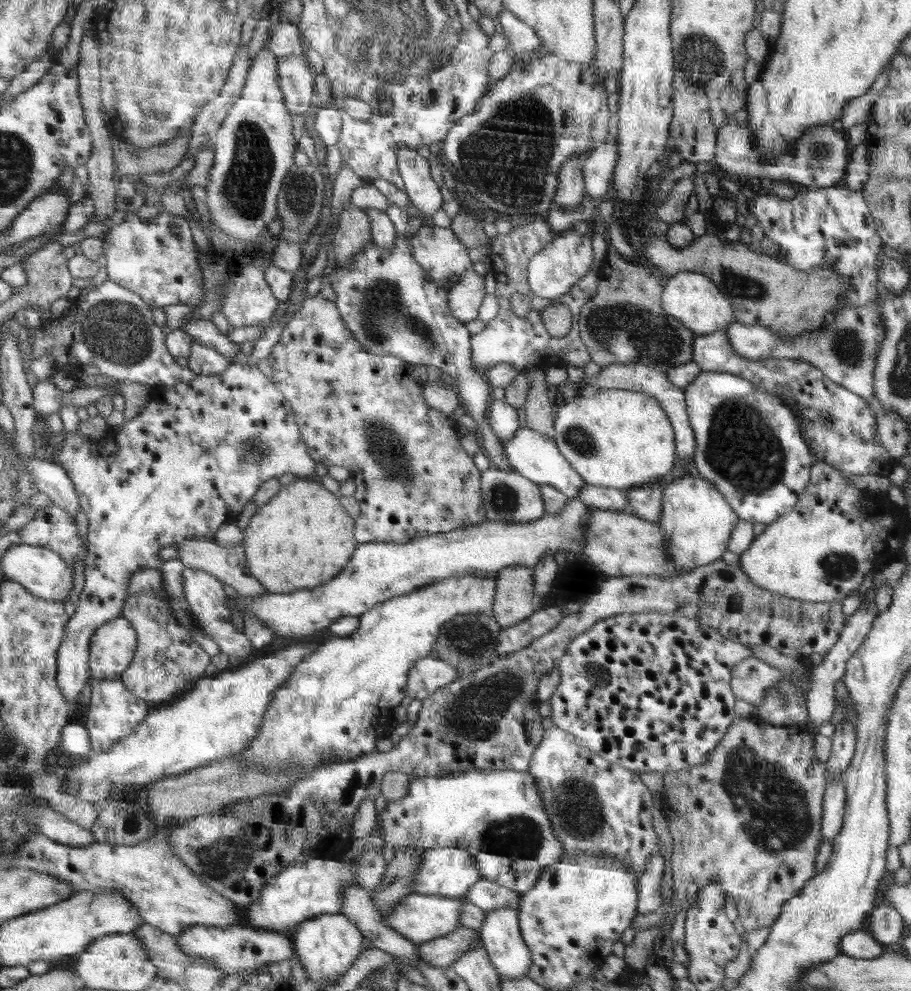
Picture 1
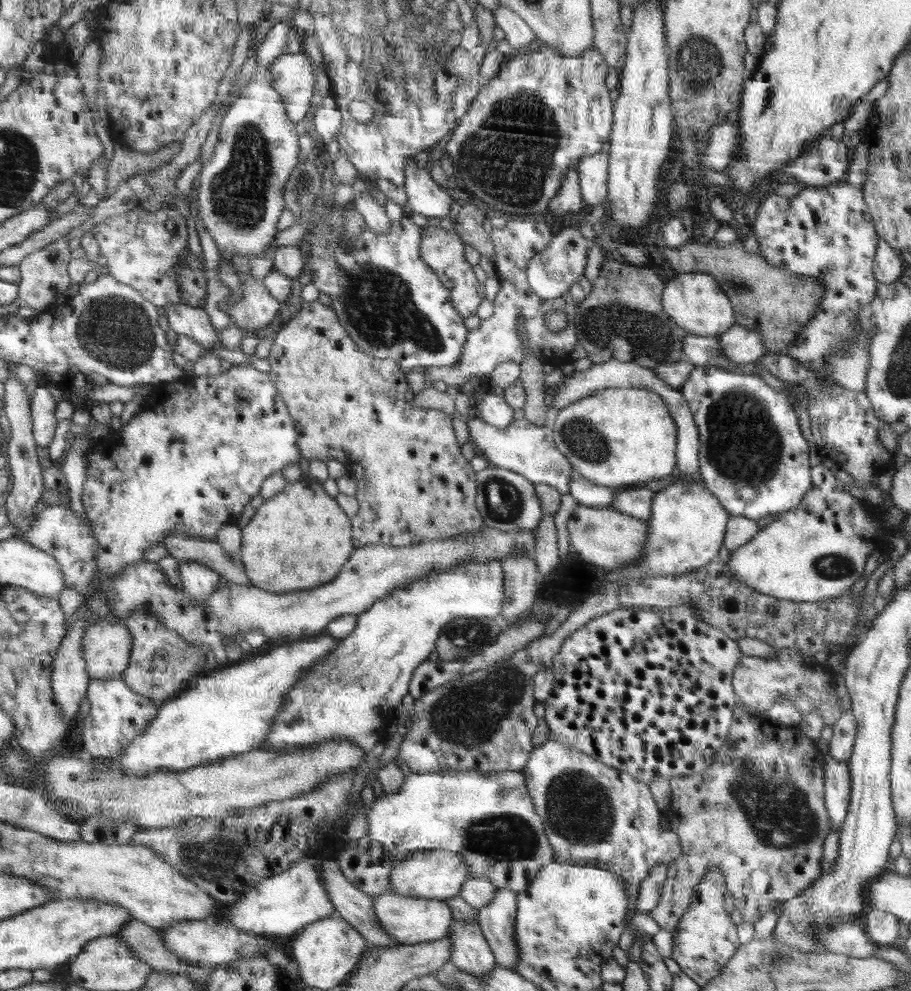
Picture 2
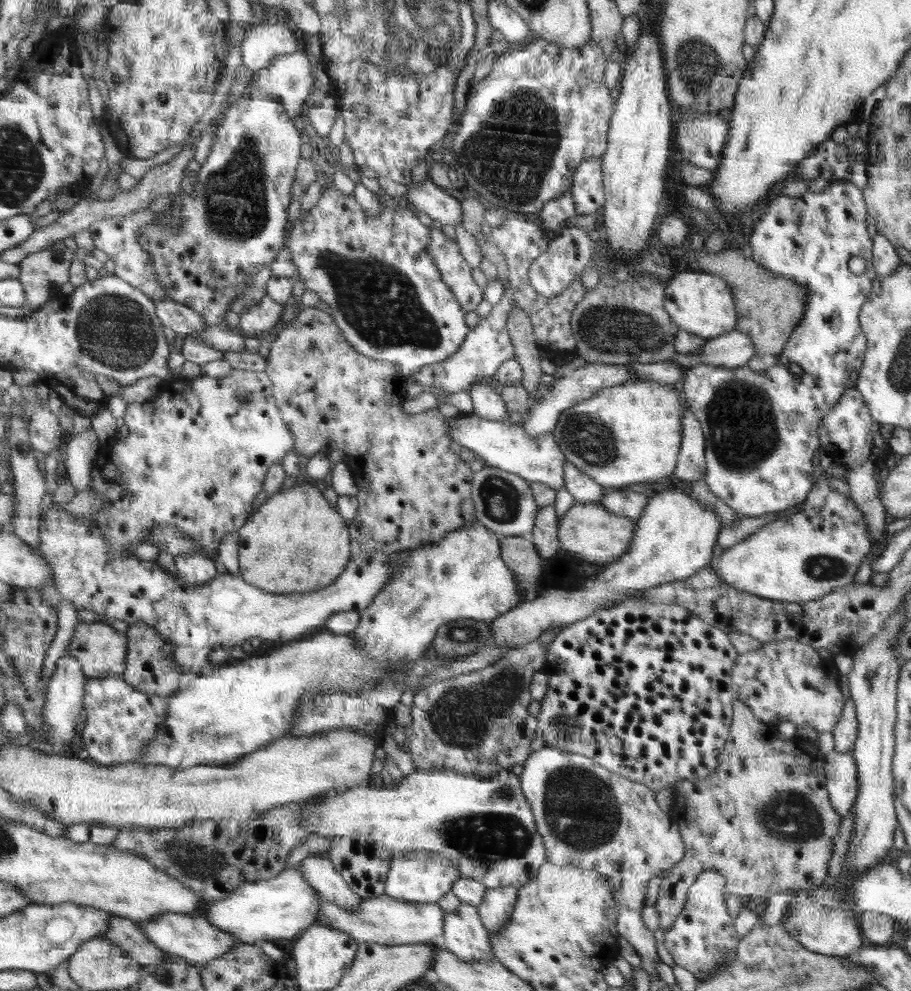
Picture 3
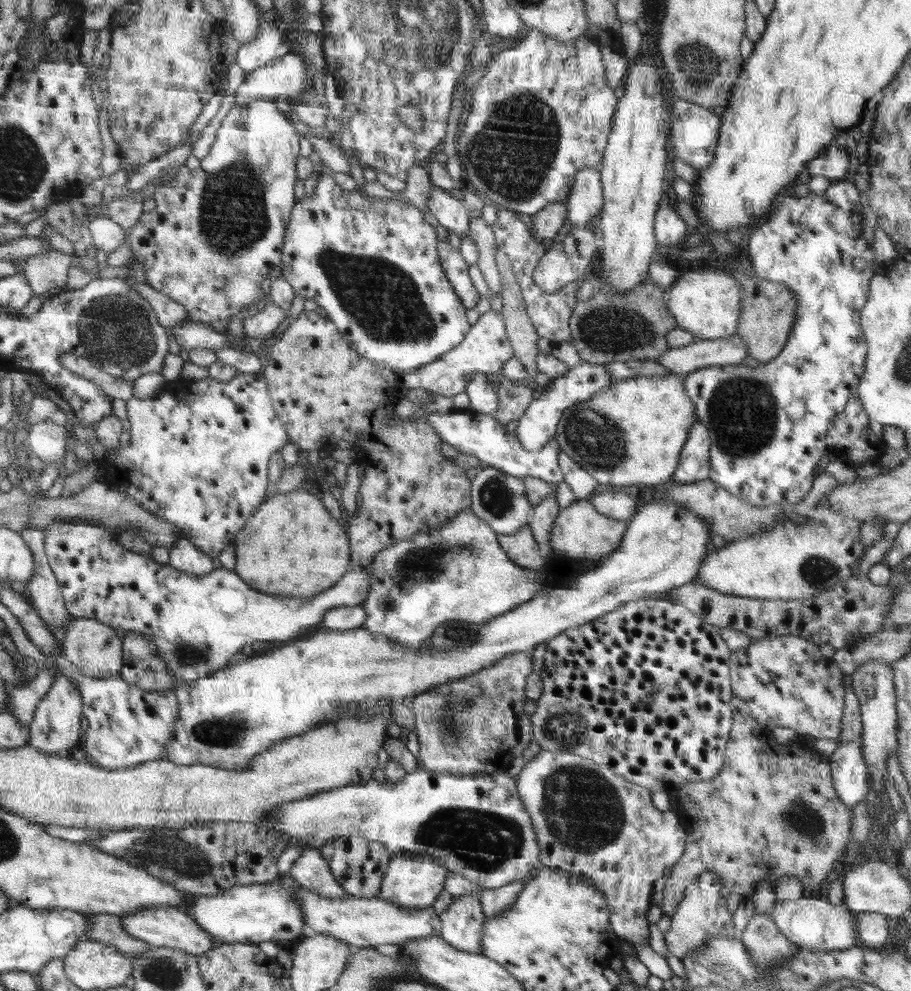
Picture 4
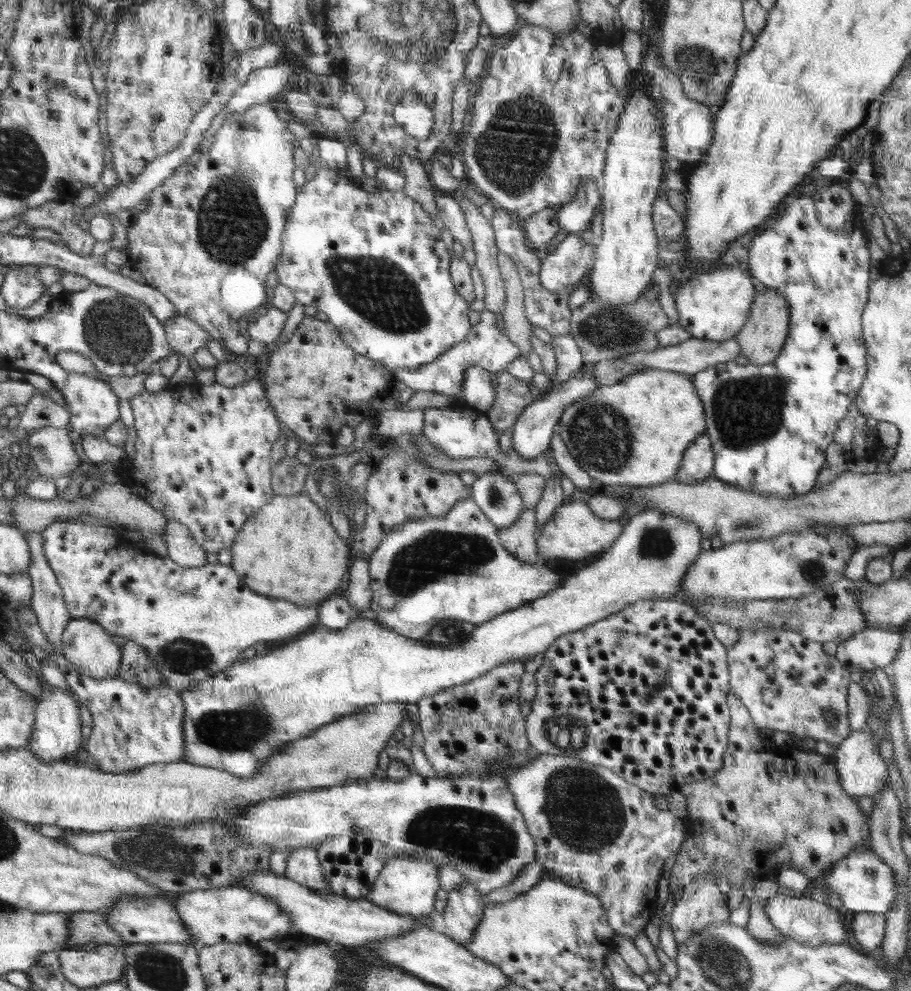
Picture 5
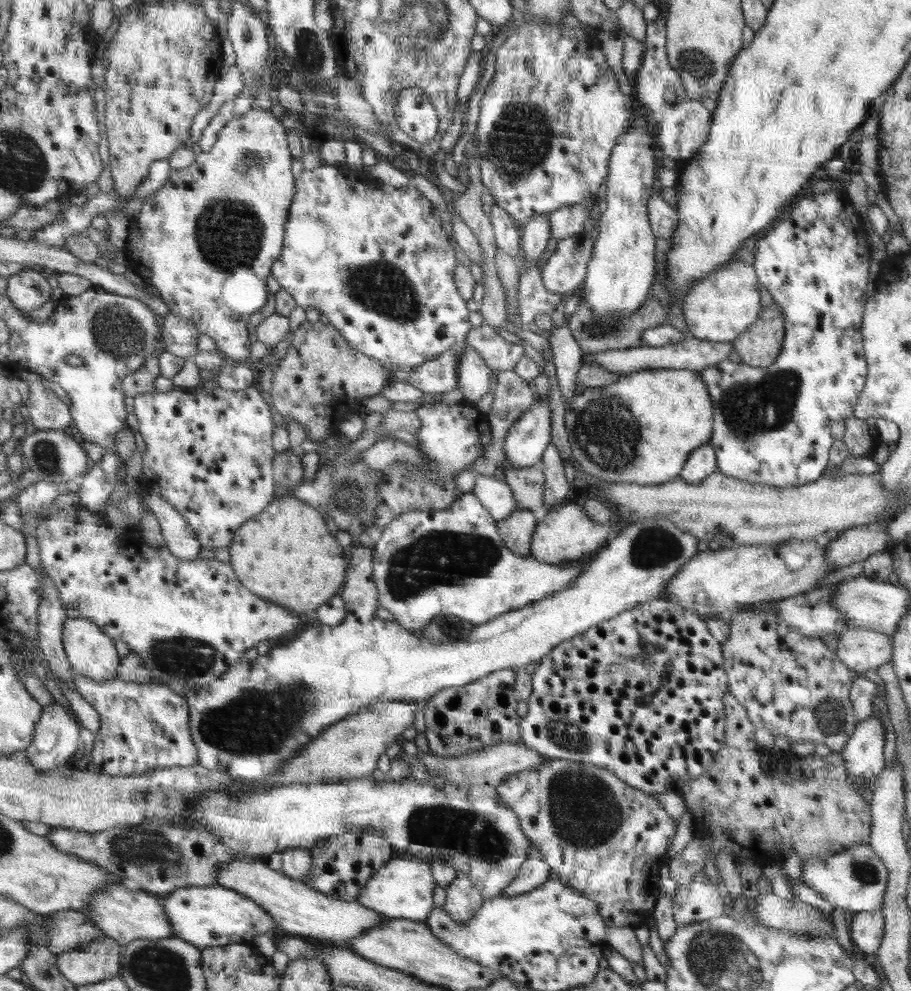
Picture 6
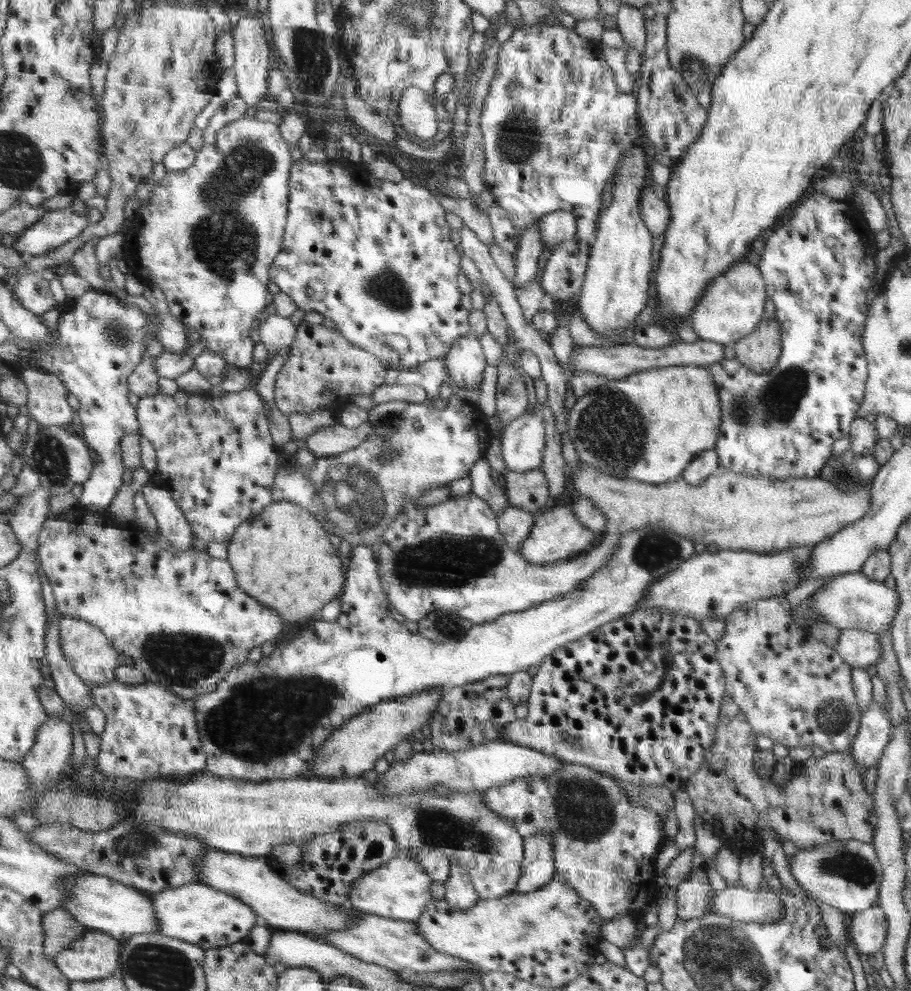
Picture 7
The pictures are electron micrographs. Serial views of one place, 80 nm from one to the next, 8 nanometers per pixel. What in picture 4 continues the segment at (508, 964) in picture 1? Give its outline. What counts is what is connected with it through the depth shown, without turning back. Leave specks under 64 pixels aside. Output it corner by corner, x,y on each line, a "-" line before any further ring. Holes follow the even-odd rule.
522,879
495,889
482,890
480,906
483,906
484,918
486,920
498,918
500,914
510,910
525,886
527,886
527,880

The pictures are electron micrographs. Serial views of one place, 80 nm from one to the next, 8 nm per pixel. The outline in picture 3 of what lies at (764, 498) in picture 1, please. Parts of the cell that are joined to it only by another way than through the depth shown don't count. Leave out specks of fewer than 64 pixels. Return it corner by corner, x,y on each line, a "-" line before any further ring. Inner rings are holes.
848,179
841,180
837,183
829,184
821,192
810,192
809,190
798,198
789,198
788,196
778,196
767,203
764,209
764,216
760,218
752,232
749,244
752,248
752,259
766,267
773,274
779,274
784,278
792,278
796,283
802,285
808,291
807,306
803,312
802,320
799,322
798,328
791,334
783,352
777,355
775,363
769,363
766,372
760,374
747,369
745,367
716,367
712,365
700,364
687,369
683,374
681,394
686,406
690,412
698,419
705,438
705,476
702,478
708,485
708,488
716,496
719,496
728,506
731,506
737,513
746,517
769,517
776,511
786,510
793,506
800,505
806,500
808,493
811,491
814,483
812,458
818,450
821,451
820,441
816,433
818,433
818,425
822,422
825,414
830,414
832,409
837,405
838,399
842,393
848,388
847,378
851,370
859,370
862,368
865,352
867,349
866,335
862,332
859,325
859,314
862,305
873,296
873,285
877,274
873,267
873,239
867,232
867,206
863,197
863,191
859,187
854,186
-
852,256
863,256
866,262
866,268
862,274
853,274
848,269
848,260
-
790,364
796,364
802,374
794,374
790,369

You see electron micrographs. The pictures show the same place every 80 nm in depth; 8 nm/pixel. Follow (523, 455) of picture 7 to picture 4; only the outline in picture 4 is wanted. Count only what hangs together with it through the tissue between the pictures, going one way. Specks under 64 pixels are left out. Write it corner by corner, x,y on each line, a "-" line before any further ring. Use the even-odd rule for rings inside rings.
580,362
574,368
569,368
564,376
551,380
548,386
542,389
540,397
528,405
526,412
518,419
516,437
527,450
542,448
548,440
555,436
561,414
567,408
578,401
591,399
610,383
612,383
611,376
603,365

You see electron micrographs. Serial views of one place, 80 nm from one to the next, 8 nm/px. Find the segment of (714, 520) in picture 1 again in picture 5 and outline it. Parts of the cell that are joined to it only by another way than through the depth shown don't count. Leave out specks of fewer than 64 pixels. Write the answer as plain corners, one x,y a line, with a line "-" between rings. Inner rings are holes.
659,508
644,509
630,519
623,534
610,549
601,553
599,560
570,575
562,586
543,597
476,625
472,636
461,646
423,646
421,641
406,639
396,631
384,630
374,619
357,618
350,621
346,628
329,630
321,626
307,631
300,640
286,641
282,648
272,650
266,656
241,658
223,672
198,681
181,692
182,701
186,704
186,720
183,722
185,761
230,771
240,778
250,778
259,774
268,759
283,750
284,746
306,738
321,726
330,725
342,717
361,713
381,703
417,704
425,697
470,682
504,663
530,662
532,657
546,653
546,649
550,649
560,637
587,629
631,603
676,597
688,570
703,552
700,542
702,533
696,523
676,518

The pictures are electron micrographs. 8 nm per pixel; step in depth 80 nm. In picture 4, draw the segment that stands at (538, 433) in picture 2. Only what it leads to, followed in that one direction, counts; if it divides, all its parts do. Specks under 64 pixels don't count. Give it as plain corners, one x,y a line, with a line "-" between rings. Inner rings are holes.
455,410
449,413
431,412
426,414
428,424
440,435
440,439
446,444
451,444
458,452
462,454
472,454
477,456
485,466
494,467
503,470
507,475
522,477
536,477
544,479
546,482
558,485
563,481
563,472
559,467
558,453
560,452
559,442
555,437
547,441
547,443
538,450
527,450
523,447
522,442
514,435
509,435
506,438
506,428
502,422
494,420
491,415
484,413
470,414
470,412
456,412
-
482,426
488,426
488,432
480,432
-
494,428
494,436
496,440
490,442
488,436
492,434
-
484,434
484,436
482,436

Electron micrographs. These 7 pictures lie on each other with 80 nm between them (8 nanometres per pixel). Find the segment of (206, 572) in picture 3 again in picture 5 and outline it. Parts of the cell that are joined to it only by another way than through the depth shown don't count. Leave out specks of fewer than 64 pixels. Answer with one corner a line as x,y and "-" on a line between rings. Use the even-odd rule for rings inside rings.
166,518
163,538
167,544
167,556
183,567
203,567
207,552
198,544
185,524
173,518

